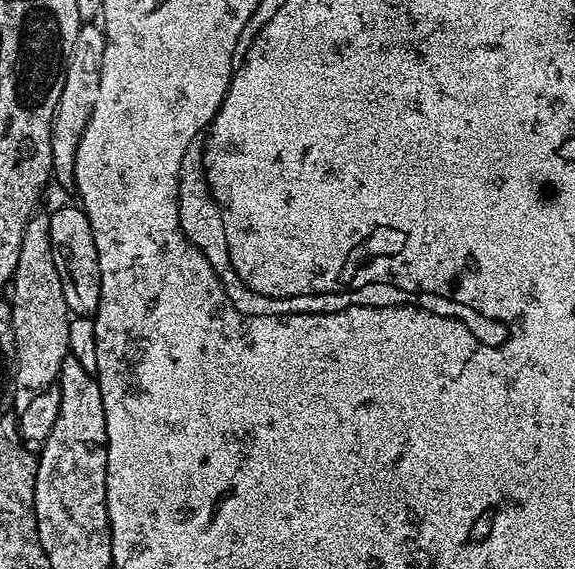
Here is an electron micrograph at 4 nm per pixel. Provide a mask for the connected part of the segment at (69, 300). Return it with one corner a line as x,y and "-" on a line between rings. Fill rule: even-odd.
82,207
59,208
50,213
49,234
51,249
61,278
61,290
65,294
68,313
75,316
94,317
101,302
101,270
99,255
93,238
93,226

